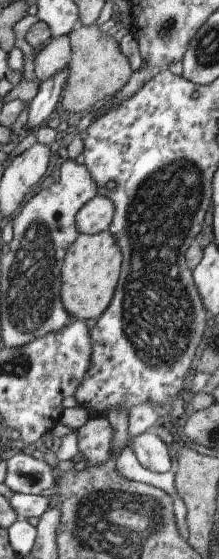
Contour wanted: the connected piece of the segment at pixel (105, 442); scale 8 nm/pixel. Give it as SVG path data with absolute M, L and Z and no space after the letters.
M106 417L89 418L76 433L77 447L87 466L98 466L111 457L113 429Z

